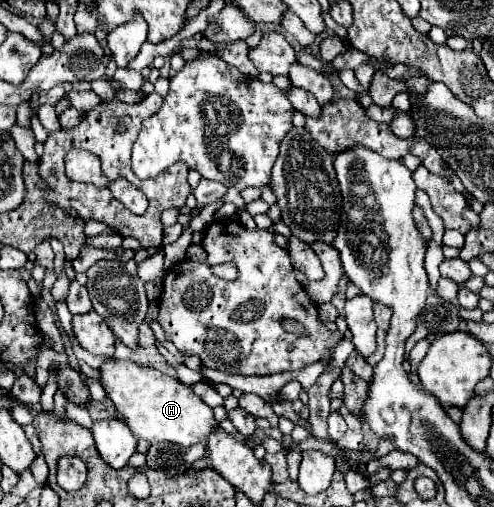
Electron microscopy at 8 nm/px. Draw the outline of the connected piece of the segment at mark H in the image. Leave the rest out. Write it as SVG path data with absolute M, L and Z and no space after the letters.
M113 359L101 367L101 385L137 439L147 439L149 443L169 441L181 447L193 447L195 443L207 441L207 437L217 429L213 409L187 385L157 369Z

